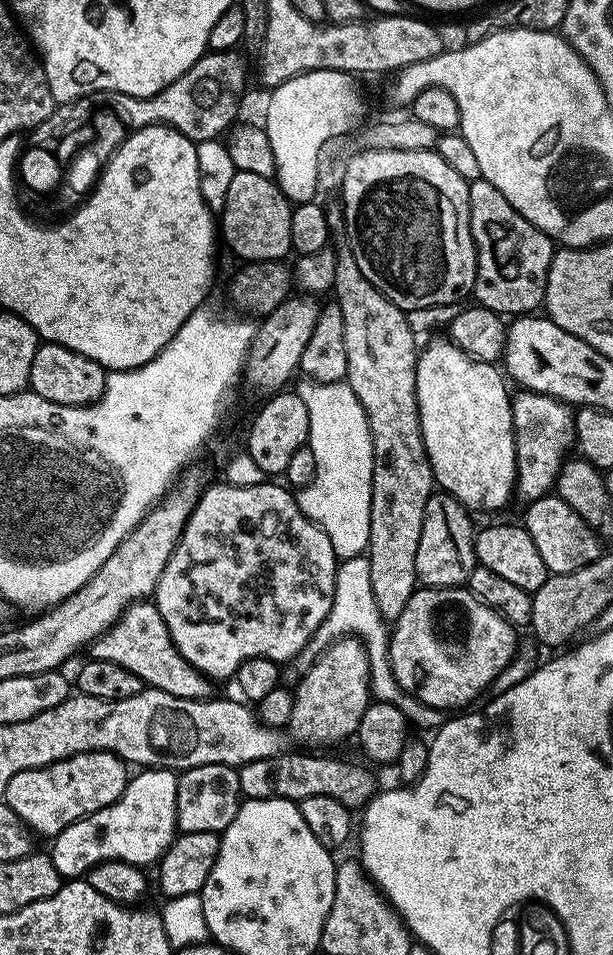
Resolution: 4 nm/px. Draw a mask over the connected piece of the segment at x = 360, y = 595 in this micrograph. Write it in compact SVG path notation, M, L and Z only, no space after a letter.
M367 555L348 556L339 561L336 570L336 585L332 595L330 614L320 622L320 629L312 638L311 647L323 650L334 640L345 636L354 636L366 646L366 654L370 658L370 696L373 701L382 704L393 704L402 710L409 725L435 730L441 728L450 718L449 709L426 706L416 696L404 692L392 673L390 658L388 657L388 638L390 624L382 618L378 610L378 602L374 602L374 586L370 586L370 562Z

